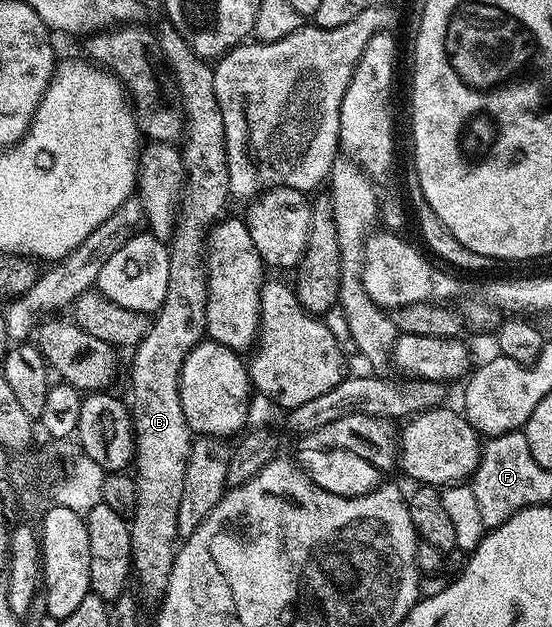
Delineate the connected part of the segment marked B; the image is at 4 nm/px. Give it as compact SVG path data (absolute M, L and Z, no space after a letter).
M165 28L166 30L157 31L156 37L158 46L162 49L162 56L165 65L174 73L174 82L178 85L178 94L182 97L180 101L181 109L184 111L185 126L184 126L184 145L181 147L182 159L186 165L186 189L182 193L182 200L180 203L180 213L178 220L174 225L174 237L168 243L170 251L170 259L168 260L168 292L164 292L164 300L162 301L162 309L157 311L150 324L150 331L148 336L144 336L144 340L140 345L133 347L132 354L134 359L130 362L130 392L134 395L134 402L132 401L132 417L134 419L134 445L136 447L136 467L138 466L138 474L136 473L136 481L138 484L138 502L134 506L134 512L129 519L130 535L132 536L132 574L136 579L138 578L138 586L147 594L148 597L154 600L161 599L168 588L168 580L172 576L172 564L174 563L174 555L176 553L176 543L179 541L177 534L177 520L176 512L180 512L180 496L184 492L184 472L188 468L188 456L190 455L190 447L192 445L192 431L188 420L184 416L184 408L180 400L180 376L184 368L184 360L188 356L188 352L192 352L192 348L197 346L199 342L207 337L206 333L206 301L208 300L208 280L206 279L206 272L208 269L208 232L213 230L223 218L227 217L228 210L226 205L232 202L232 195L230 192L230 177L228 176L228 164L226 163L226 137L224 136L224 116L220 112L220 104L216 100L216 84L214 83L214 66L211 65L207 59L202 58L197 52L188 44L188 40L184 40L184 36L180 36L180 32L176 32L173 28Z

